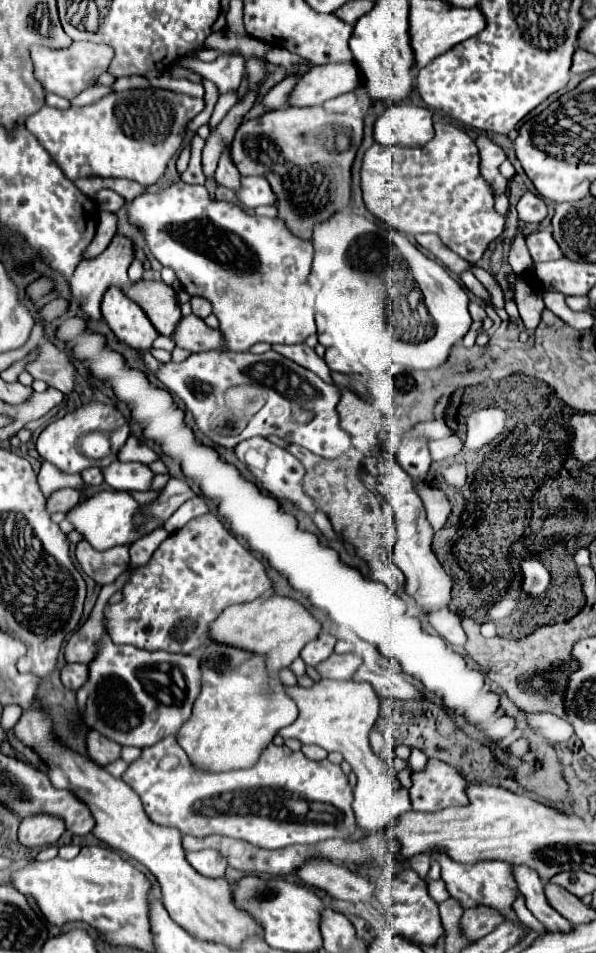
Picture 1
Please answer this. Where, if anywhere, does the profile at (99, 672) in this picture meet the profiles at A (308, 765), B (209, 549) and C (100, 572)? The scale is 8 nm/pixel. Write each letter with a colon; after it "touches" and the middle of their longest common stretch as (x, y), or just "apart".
A: touches (158, 741)
B: touches (146, 649)
C: apart

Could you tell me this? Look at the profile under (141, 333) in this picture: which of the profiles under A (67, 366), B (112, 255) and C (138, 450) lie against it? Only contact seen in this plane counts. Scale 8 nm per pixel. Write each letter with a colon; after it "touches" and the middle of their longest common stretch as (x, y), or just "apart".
A: apart
B: touches (104, 294)
C: apart

